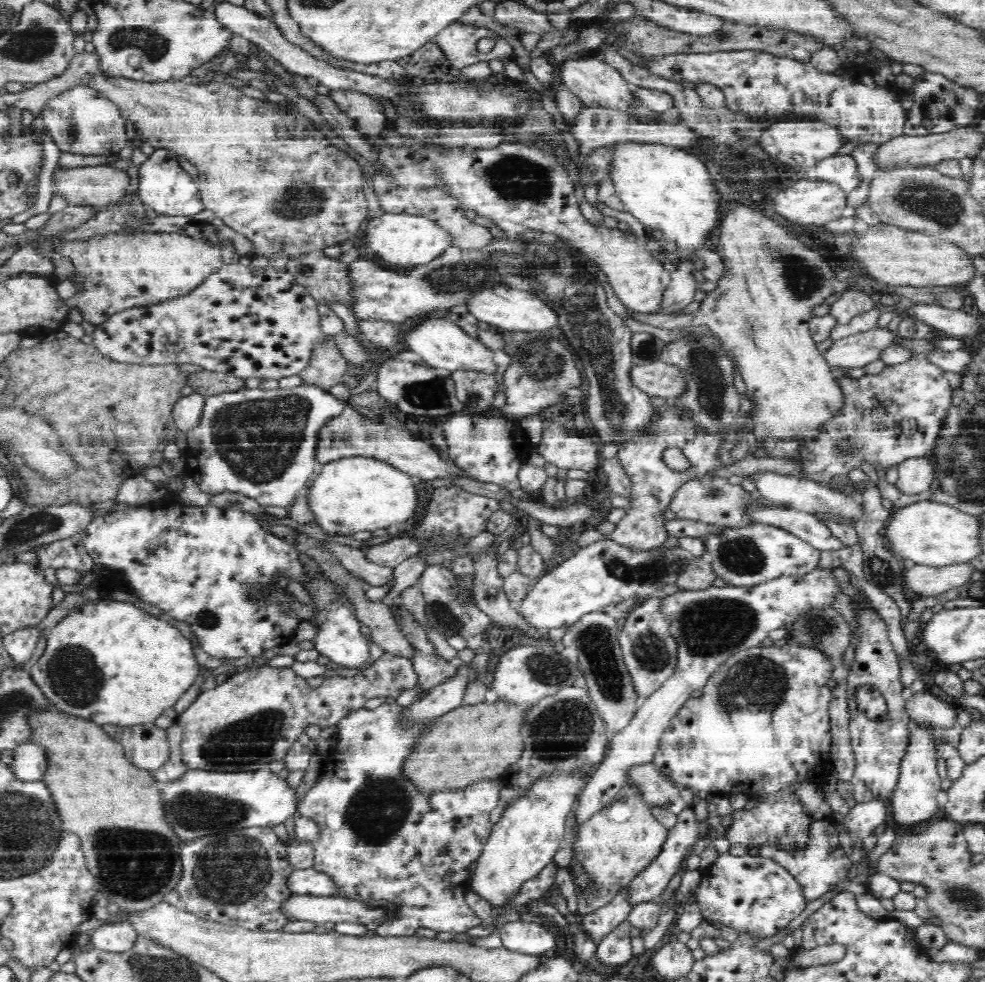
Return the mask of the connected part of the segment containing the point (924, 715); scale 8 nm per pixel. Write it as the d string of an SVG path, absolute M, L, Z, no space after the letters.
M906 691L903 698L905 710L913 722L929 720L939 732L942 728L955 726L958 707L951 706L930 694L930 692L924 691L914 692L914 694Z

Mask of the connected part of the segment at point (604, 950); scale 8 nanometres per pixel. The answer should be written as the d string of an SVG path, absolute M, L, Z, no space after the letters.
M626 918L614 930L604 934L597 944L597 956L606 965L628 963L632 954L632 923Z

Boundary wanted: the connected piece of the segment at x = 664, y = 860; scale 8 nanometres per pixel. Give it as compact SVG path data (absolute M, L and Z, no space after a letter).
M688 808L683 810L676 816L676 822L668 828L666 832L666 840L660 848L660 852L656 854L656 858L648 863L646 868L642 868L640 872L629 882L631 903L634 905L640 900L654 898L661 894L666 885L676 874L680 874L685 868L682 868L682 862L688 856L699 850L705 842L709 840L708 832L710 832L710 824L706 820L696 820L694 809Z

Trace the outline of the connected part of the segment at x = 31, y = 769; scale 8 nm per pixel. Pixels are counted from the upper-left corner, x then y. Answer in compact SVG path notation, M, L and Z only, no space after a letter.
M30 740L13 750L13 768L22 781L43 780L50 768L48 747Z

